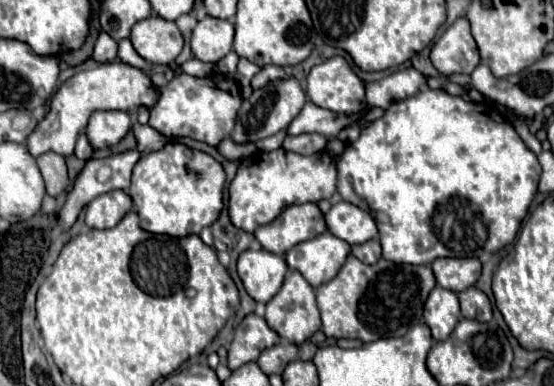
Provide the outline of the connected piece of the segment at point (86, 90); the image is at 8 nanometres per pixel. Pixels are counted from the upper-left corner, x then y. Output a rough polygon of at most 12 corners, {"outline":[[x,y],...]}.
{"outline":[[118,59],[74,73],[28,135],[32,157],[74,153],[94,111],[152,107],[144,71]]}

